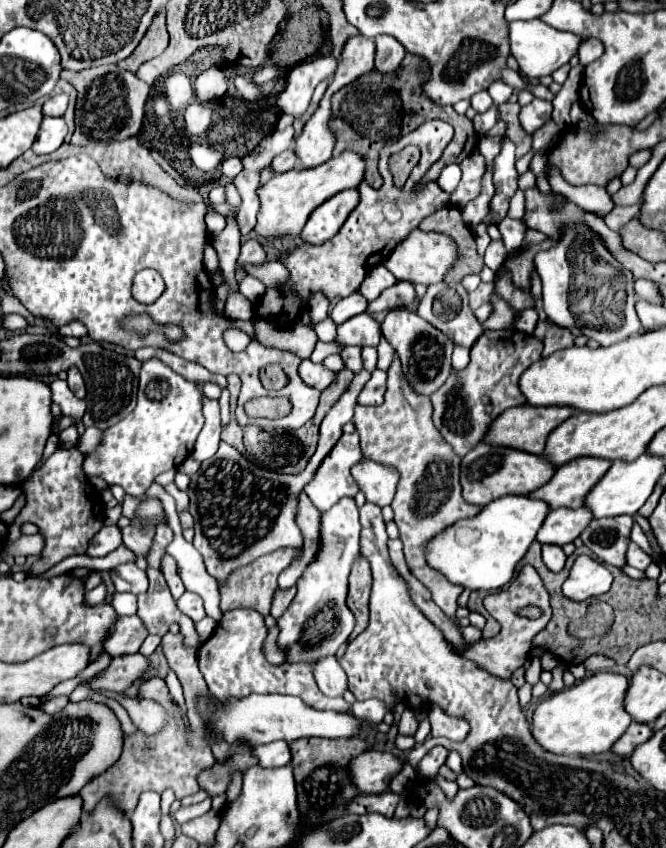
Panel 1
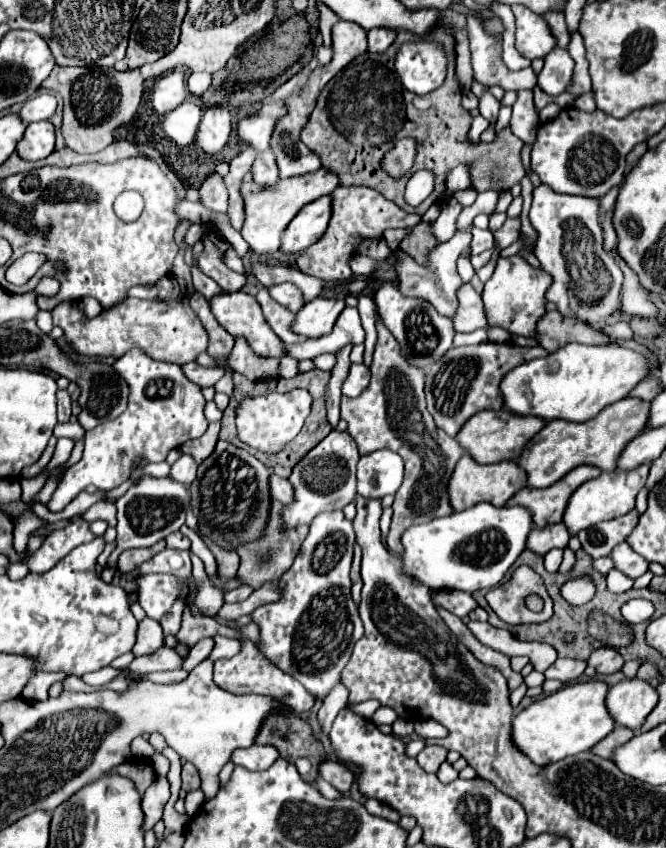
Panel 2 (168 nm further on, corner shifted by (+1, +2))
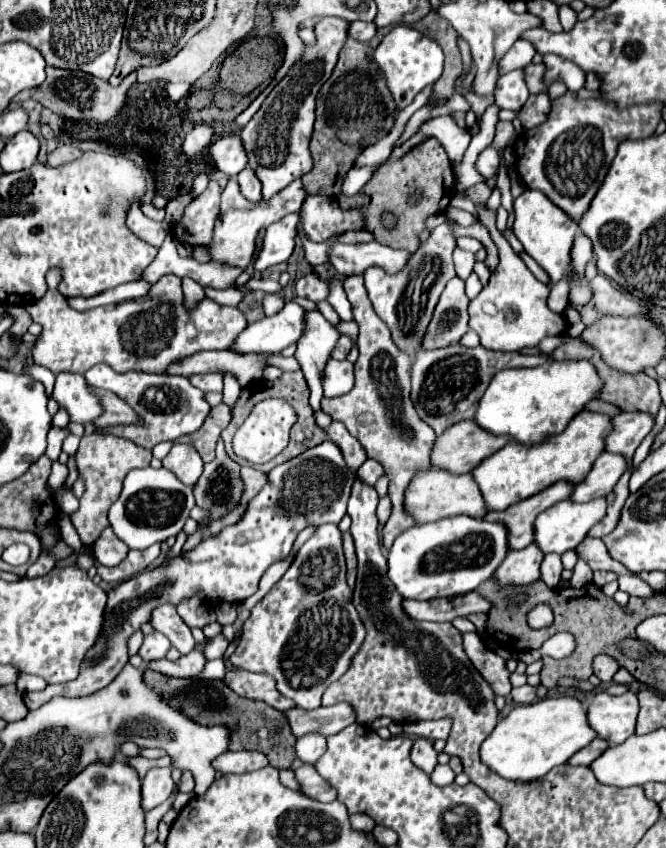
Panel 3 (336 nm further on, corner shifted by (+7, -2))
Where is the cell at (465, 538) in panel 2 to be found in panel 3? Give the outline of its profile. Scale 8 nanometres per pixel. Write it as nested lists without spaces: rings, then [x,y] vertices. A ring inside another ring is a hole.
[[[456,515],[436,523],[414,525],[400,533],[388,553],[388,579],[394,583],[396,591],[408,599],[424,601],[466,595],[492,577],[506,553],[508,539],[504,525]]]

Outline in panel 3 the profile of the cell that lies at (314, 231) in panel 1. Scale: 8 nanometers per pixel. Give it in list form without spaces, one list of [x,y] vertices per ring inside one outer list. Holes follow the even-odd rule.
[[[292,213],[266,227],[262,247],[254,257],[254,271],[264,271],[272,265],[288,261],[288,257],[294,251],[298,223],[300,223],[300,217]]]

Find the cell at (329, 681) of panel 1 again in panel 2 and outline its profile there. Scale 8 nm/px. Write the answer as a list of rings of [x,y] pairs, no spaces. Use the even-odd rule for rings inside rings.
[[[336,683],[336,687],[332,687],[332,691],[324,697],[322,707],[318,711],[318,721],[326,733],[330,731],[332,721],[336,719],[338,711],[346,707],[346,701],[348,701],[348,689],[342,687],[342,683]]]

